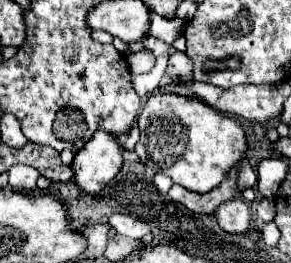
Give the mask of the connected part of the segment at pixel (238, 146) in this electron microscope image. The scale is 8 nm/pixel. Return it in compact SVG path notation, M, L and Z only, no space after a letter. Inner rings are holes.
M155 90L149 94L137 124L141 128L141 138L135 152L141 162L155 172L165 172L175 184L197 194L207 194L227 180L229 172L245 158L247 152L243 124L237 118L203 104L195 96Z

